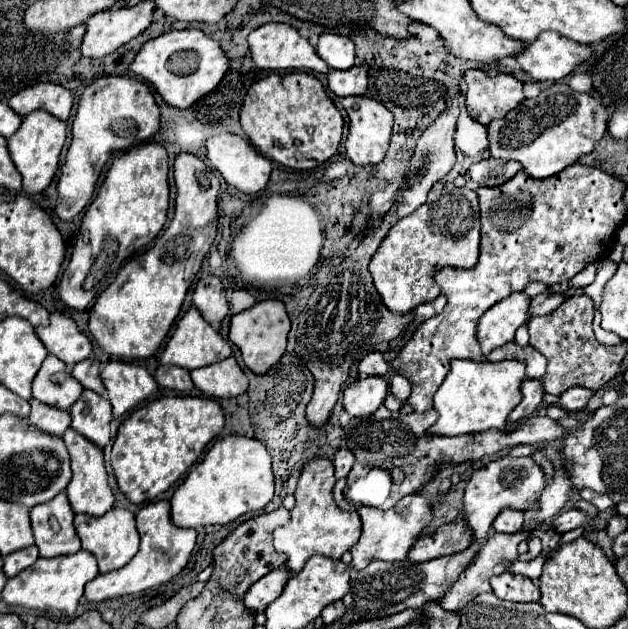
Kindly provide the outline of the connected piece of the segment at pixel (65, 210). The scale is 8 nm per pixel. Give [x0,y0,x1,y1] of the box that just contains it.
[55,76,159,220]

